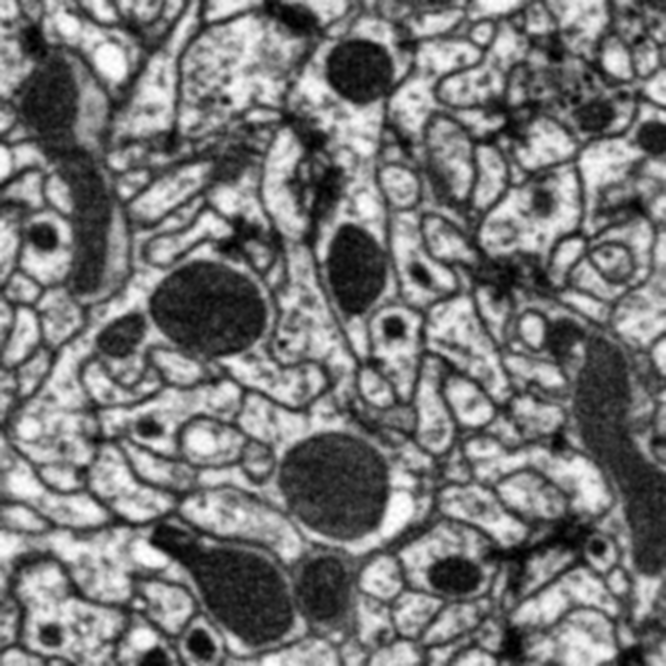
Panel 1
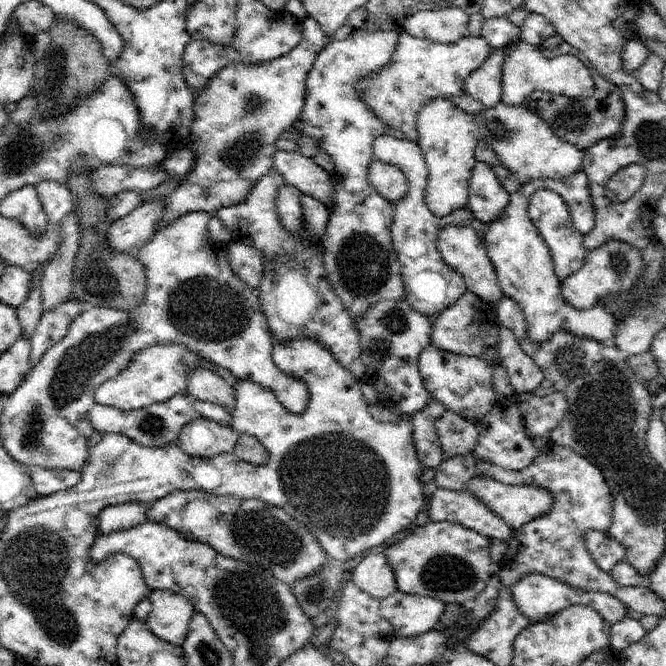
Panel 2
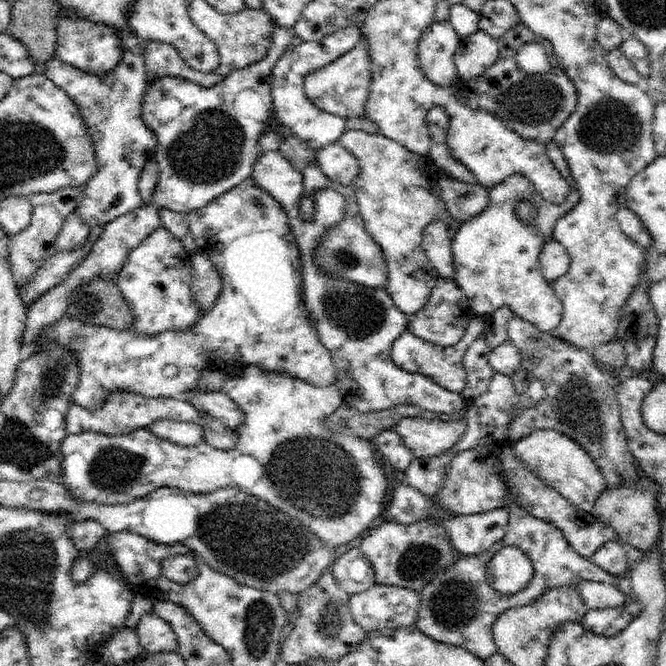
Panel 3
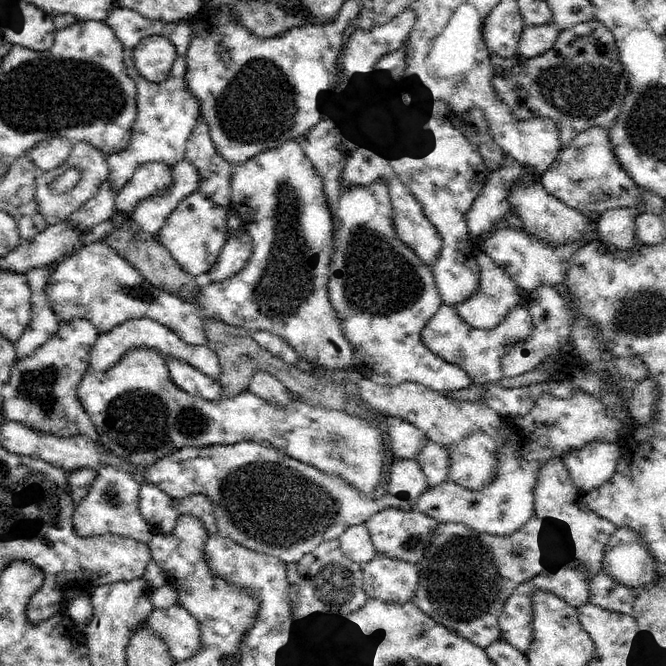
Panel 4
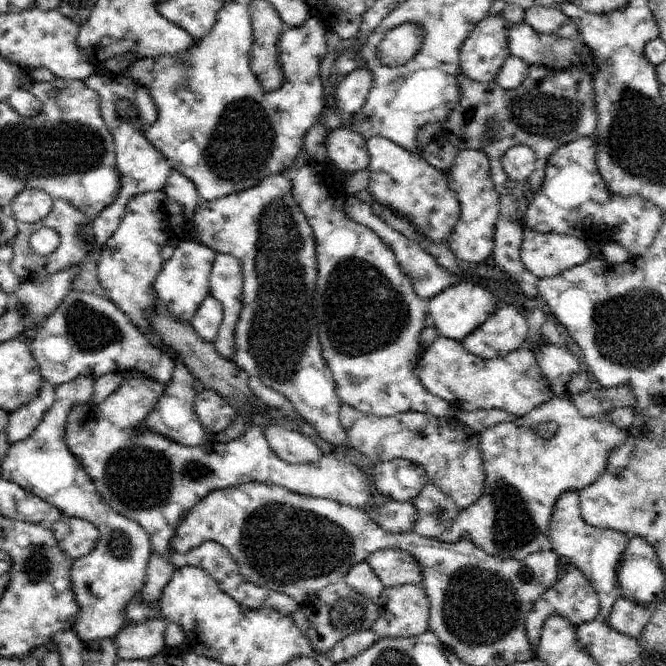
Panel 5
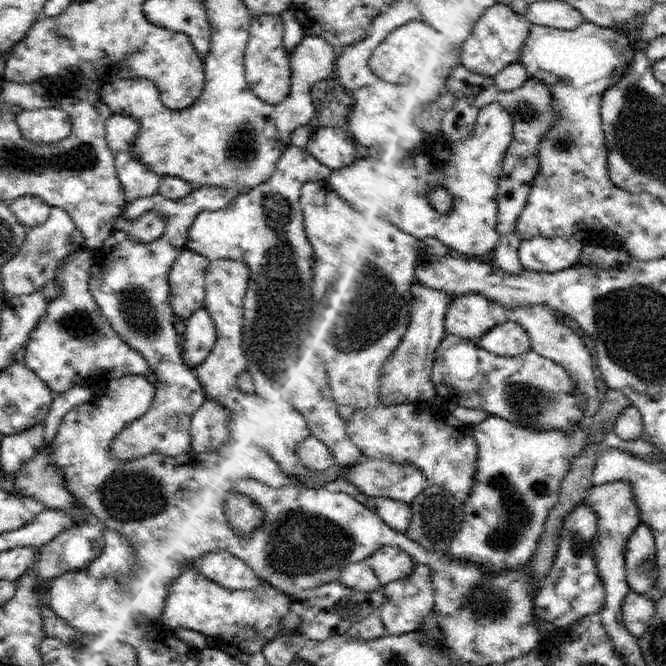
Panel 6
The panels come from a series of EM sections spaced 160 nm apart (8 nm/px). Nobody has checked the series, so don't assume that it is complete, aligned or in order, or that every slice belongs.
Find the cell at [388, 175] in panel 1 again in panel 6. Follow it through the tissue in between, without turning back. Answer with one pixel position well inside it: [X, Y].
[334, 148]

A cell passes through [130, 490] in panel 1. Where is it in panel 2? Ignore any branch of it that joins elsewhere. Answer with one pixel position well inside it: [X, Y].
[129, 515]

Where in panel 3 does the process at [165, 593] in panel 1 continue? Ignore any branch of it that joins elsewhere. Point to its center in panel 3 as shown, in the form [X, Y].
[156, 634]

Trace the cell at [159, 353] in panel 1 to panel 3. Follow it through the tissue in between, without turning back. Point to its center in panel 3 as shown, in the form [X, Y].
[218, 405]

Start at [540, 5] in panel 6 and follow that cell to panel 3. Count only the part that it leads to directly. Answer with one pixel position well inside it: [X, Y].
[497, 16]

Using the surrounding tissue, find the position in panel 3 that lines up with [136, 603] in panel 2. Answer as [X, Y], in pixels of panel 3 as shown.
[120, 608]

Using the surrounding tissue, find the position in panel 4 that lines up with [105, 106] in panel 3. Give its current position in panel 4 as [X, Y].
[164, 54]

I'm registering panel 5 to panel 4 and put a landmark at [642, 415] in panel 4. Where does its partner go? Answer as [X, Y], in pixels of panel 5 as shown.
[642, 432]

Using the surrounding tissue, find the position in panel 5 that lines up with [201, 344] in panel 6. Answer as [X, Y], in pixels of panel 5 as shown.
[204, 338]

